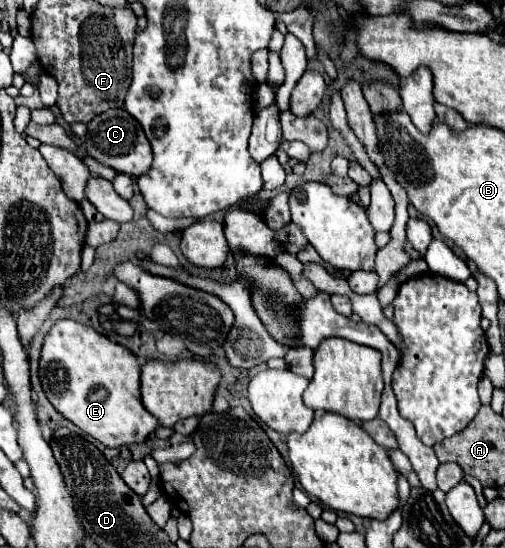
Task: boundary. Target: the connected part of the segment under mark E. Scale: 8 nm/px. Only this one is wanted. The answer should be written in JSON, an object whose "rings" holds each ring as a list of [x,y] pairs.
{"rings":[[[69,319],[53,325],[45,337],[39,361],[41,385],[51,405],[105,447],[143,443],[159,427],[159,421],[143,409],[139,397],[139,369],[137,357],[127,347]]]}

